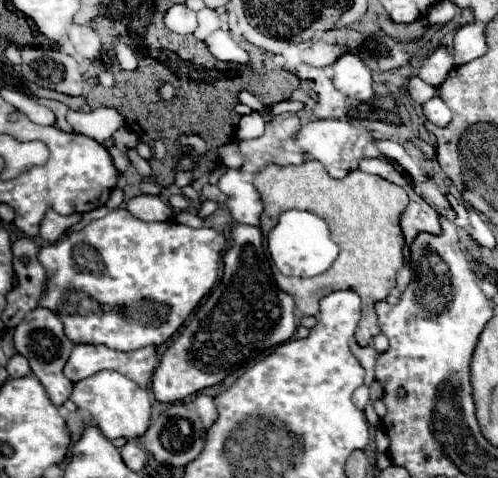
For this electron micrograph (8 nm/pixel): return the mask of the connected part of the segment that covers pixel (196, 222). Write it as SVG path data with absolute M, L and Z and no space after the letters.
M178 212L176 222L192 226L192 228L202 228L204 226L204 218L200 218L198 214L192 214L192 212Z

